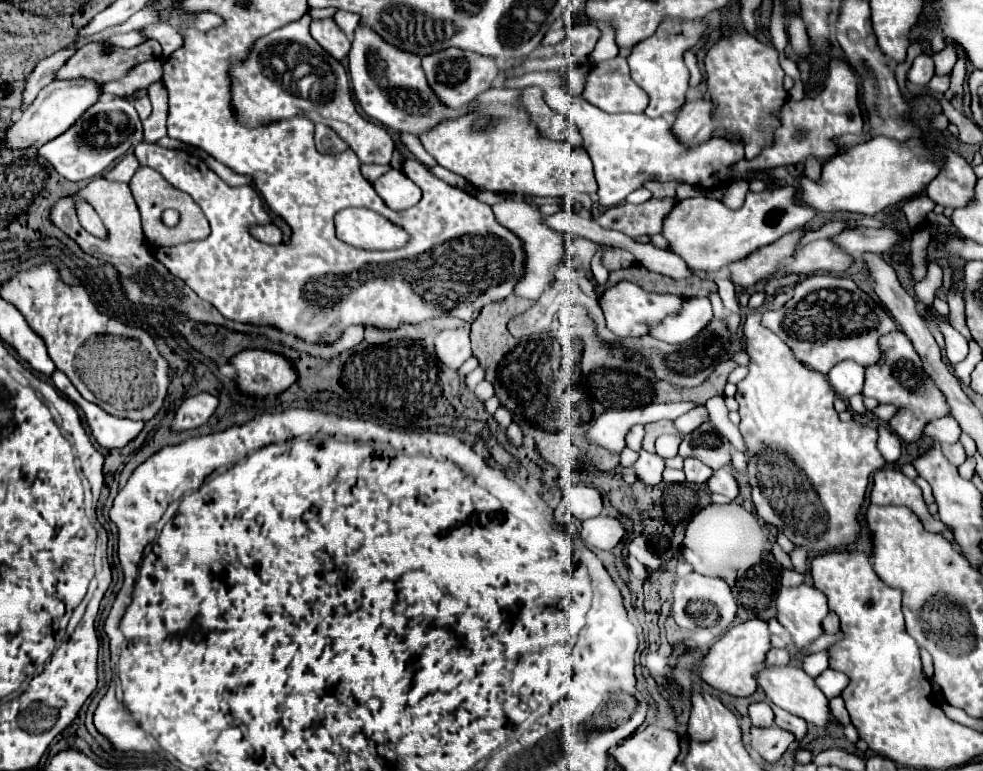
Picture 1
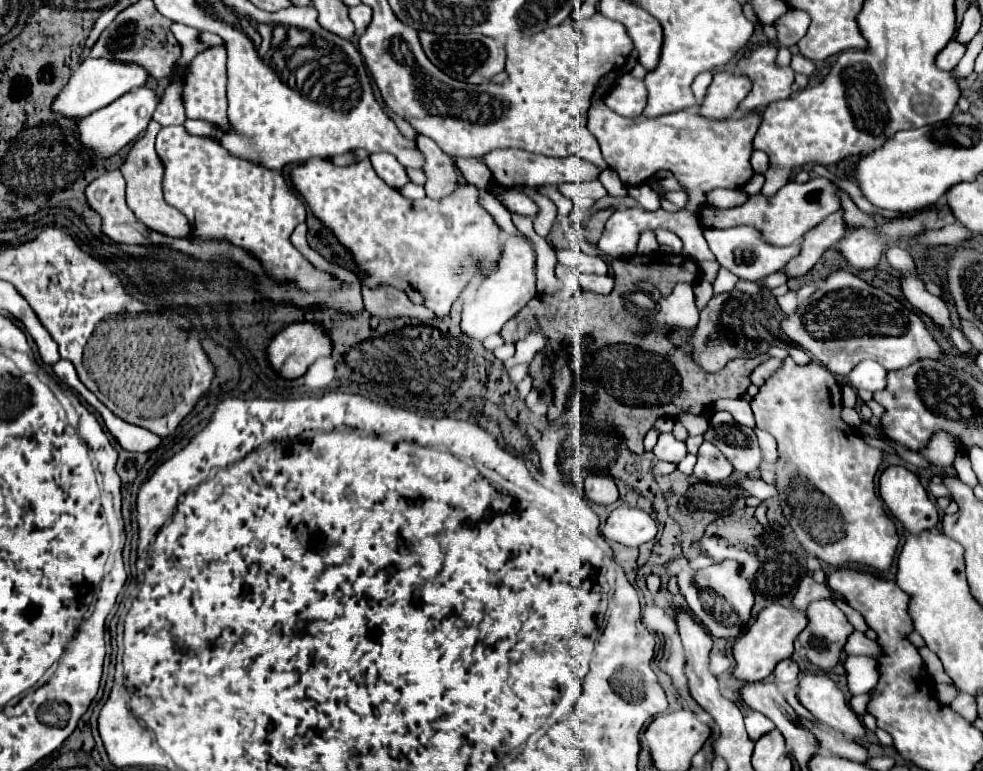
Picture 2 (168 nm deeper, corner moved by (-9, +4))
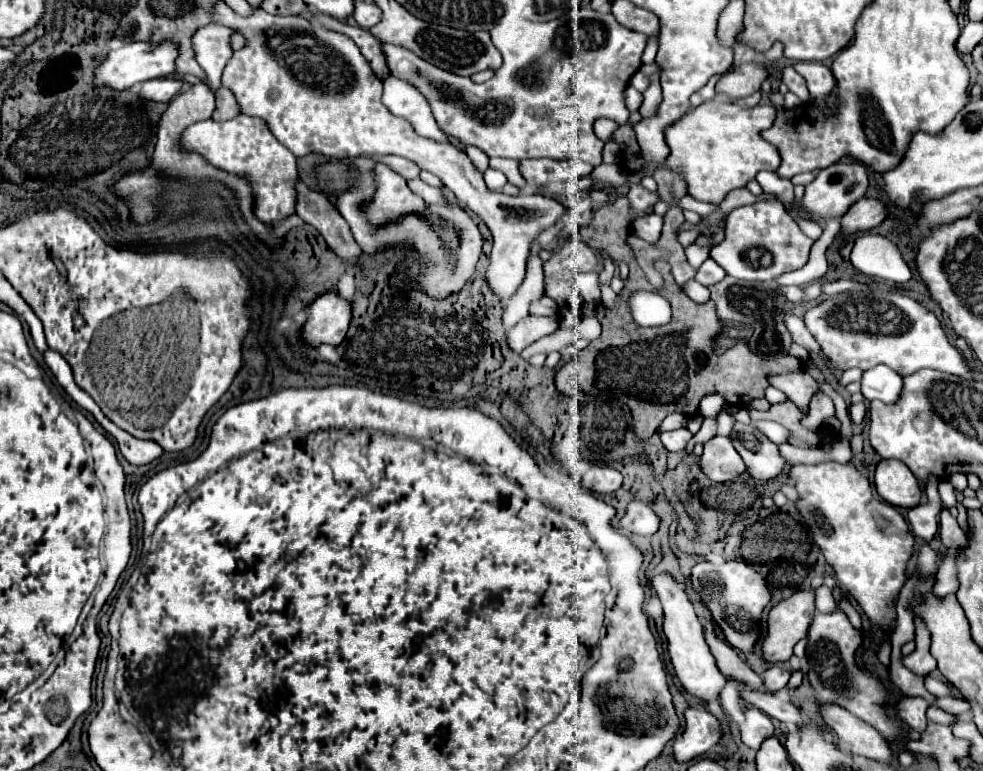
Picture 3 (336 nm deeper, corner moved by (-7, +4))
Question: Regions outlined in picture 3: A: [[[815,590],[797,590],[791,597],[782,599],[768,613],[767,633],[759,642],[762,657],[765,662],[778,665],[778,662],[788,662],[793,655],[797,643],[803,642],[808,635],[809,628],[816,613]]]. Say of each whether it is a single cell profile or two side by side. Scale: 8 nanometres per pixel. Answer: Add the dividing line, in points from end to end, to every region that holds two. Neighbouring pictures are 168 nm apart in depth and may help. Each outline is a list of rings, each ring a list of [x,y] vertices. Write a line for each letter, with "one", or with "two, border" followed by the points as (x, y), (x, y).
A: one

